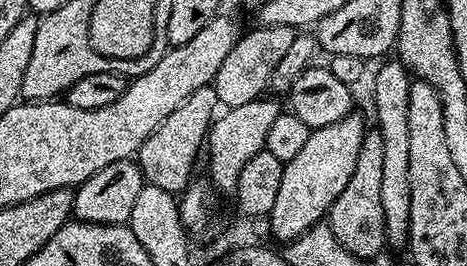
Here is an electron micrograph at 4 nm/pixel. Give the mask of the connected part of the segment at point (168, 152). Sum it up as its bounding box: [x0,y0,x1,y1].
[137,86,219,196]

